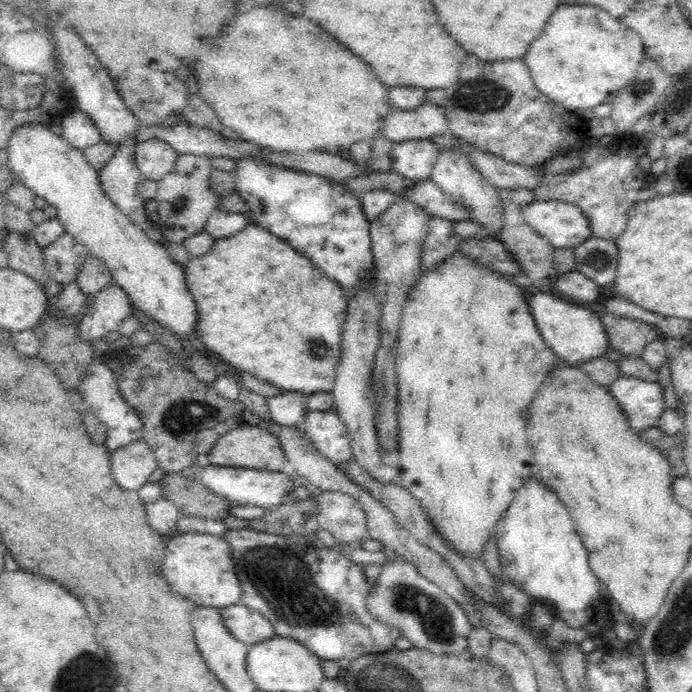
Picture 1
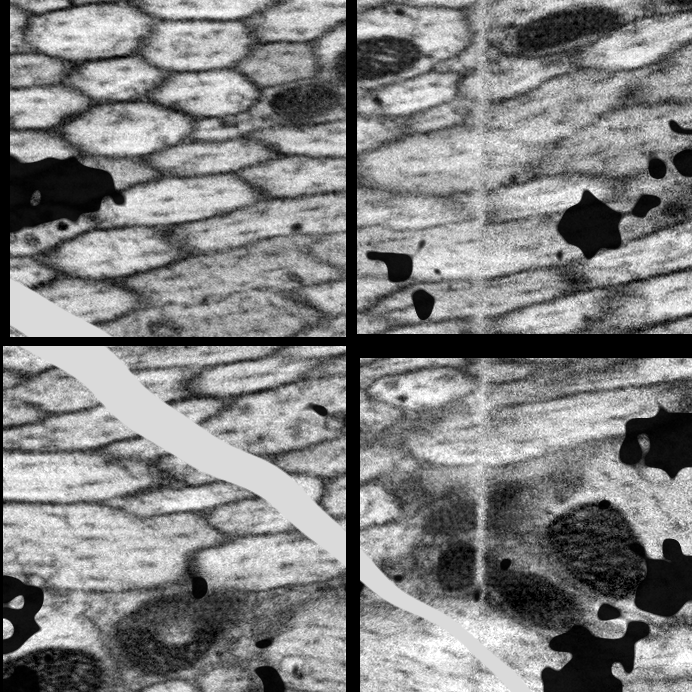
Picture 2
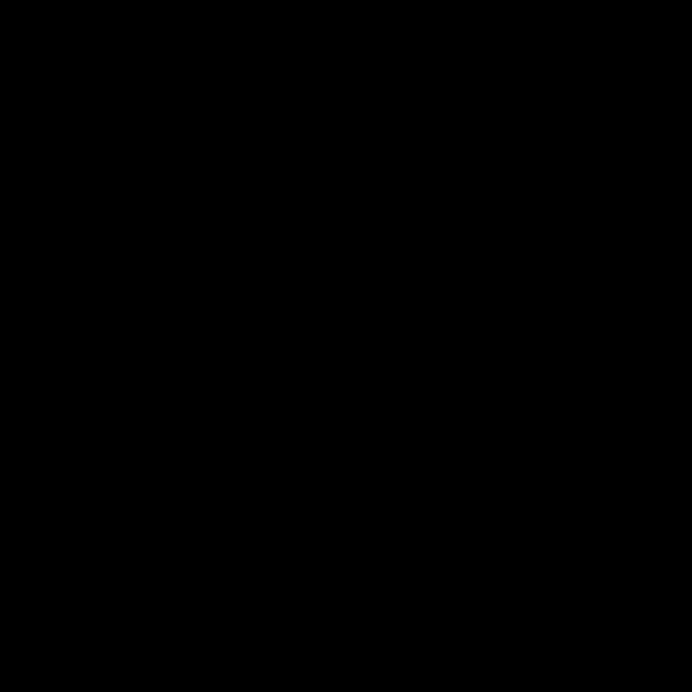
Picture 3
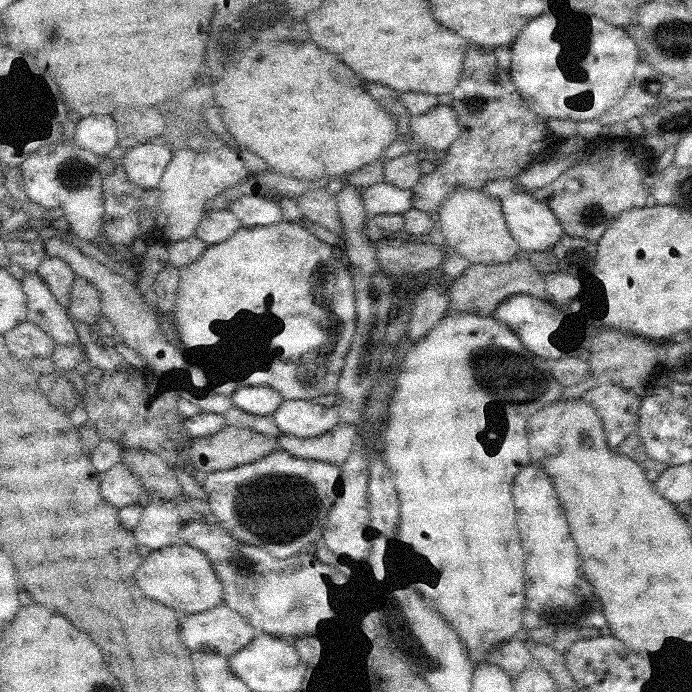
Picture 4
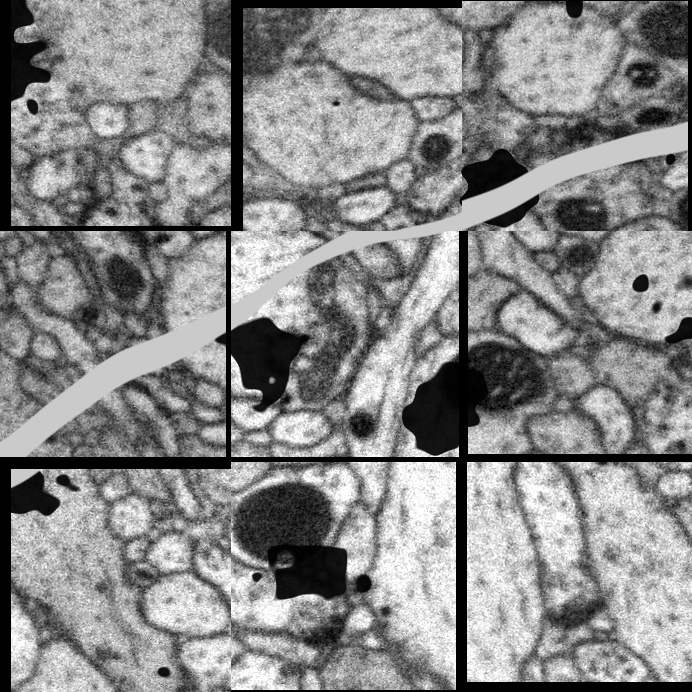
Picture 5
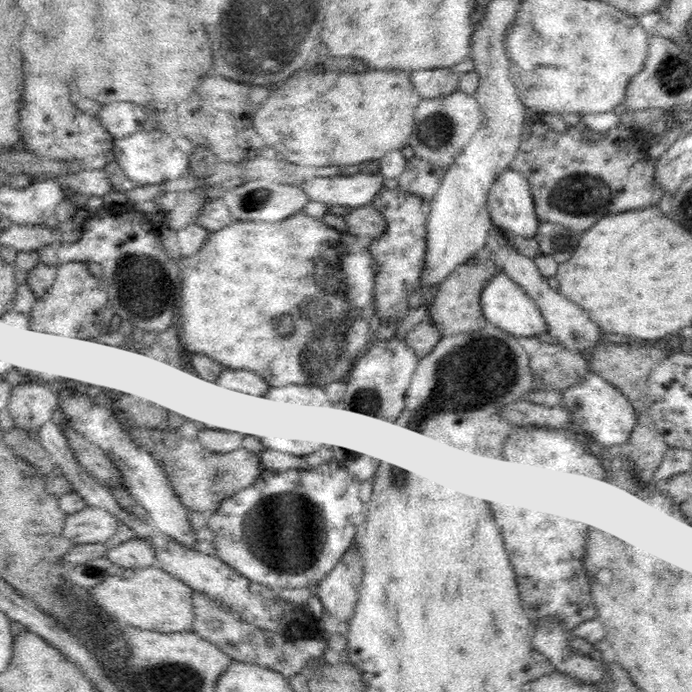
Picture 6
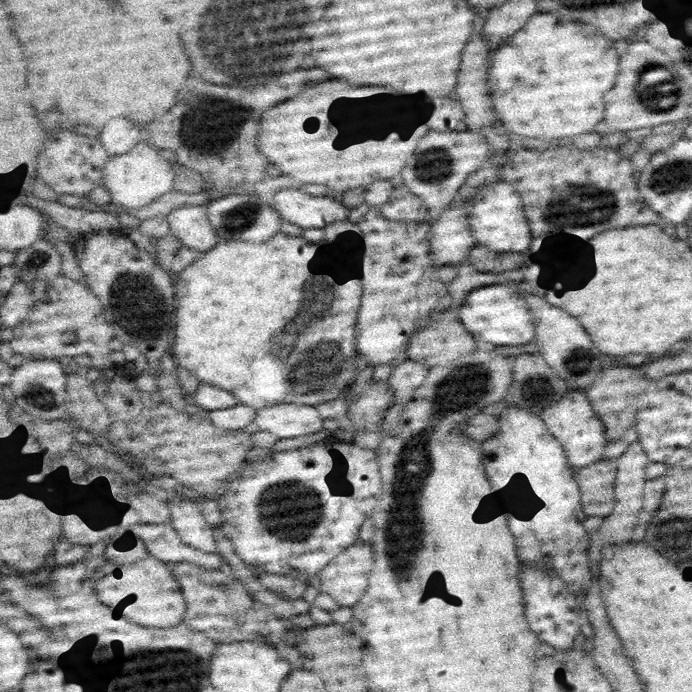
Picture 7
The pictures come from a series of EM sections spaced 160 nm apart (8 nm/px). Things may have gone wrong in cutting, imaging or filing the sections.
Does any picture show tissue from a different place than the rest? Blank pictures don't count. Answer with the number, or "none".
2

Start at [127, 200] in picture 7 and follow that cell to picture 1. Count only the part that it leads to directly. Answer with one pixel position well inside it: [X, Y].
[155, 158]

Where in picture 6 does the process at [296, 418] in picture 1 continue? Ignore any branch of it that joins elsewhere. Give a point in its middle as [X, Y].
[235, 382]

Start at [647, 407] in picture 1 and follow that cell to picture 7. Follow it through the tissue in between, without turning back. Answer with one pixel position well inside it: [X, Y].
[571, 420]

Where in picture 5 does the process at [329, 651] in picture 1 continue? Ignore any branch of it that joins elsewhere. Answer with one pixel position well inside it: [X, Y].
[261, 602]

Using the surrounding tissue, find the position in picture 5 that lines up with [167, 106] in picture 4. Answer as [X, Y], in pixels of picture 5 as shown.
[174, 93]

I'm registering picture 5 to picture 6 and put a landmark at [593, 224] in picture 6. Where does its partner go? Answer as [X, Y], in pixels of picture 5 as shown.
[608, 232]

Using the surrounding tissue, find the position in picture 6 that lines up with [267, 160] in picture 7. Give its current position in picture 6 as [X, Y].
[280, 150]

